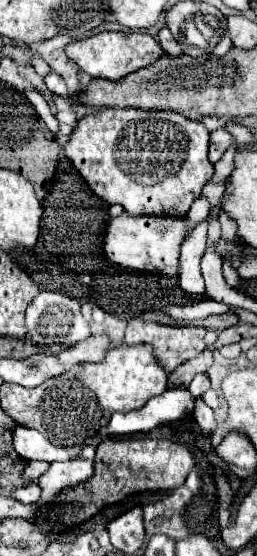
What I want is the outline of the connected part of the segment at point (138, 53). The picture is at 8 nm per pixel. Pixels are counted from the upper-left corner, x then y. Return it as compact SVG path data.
M101 32L101 34L95 34L95 36L67 44L65 54L89 76L117 80L117 78L123 78L129 72L135 72L135 70L155 62L163 54L163 48L149 34L141 34L141 32Z

